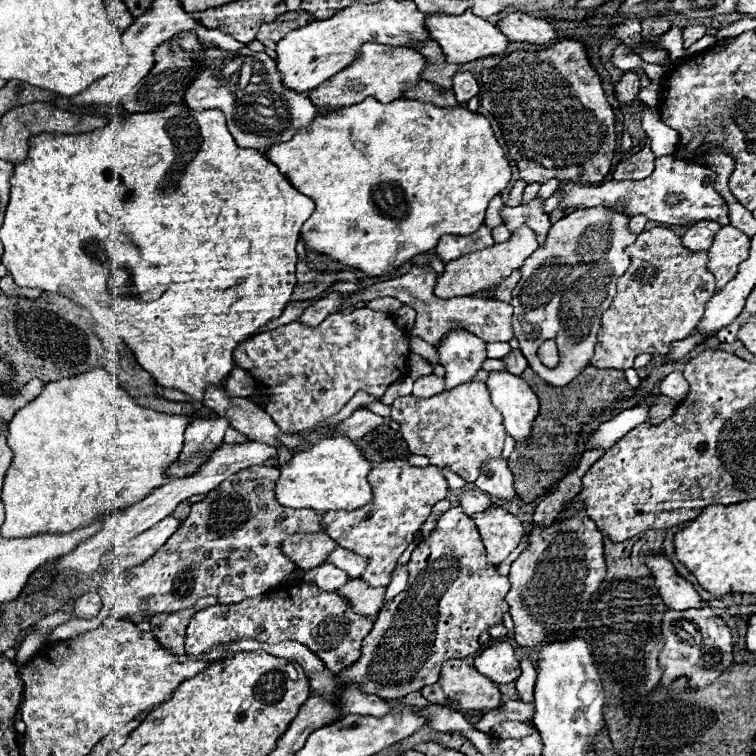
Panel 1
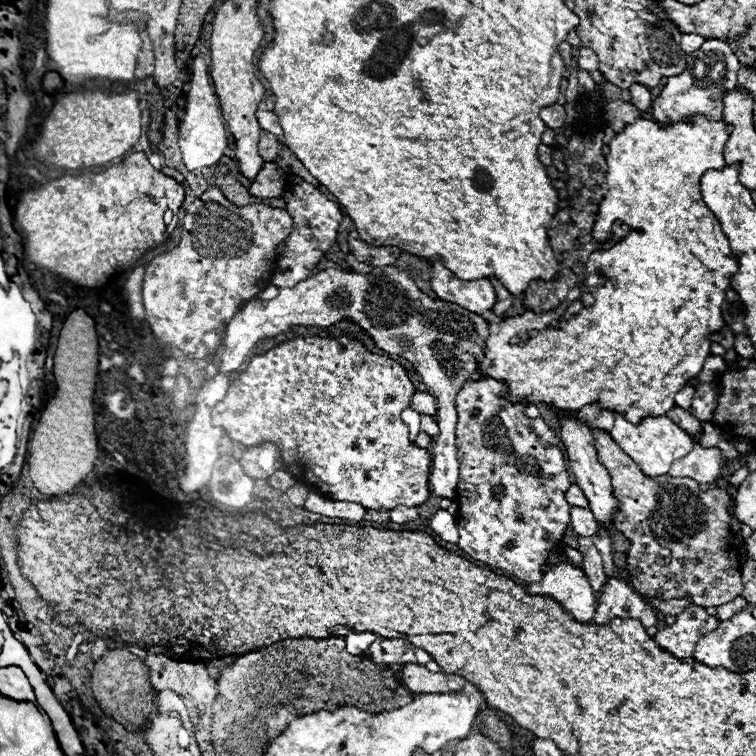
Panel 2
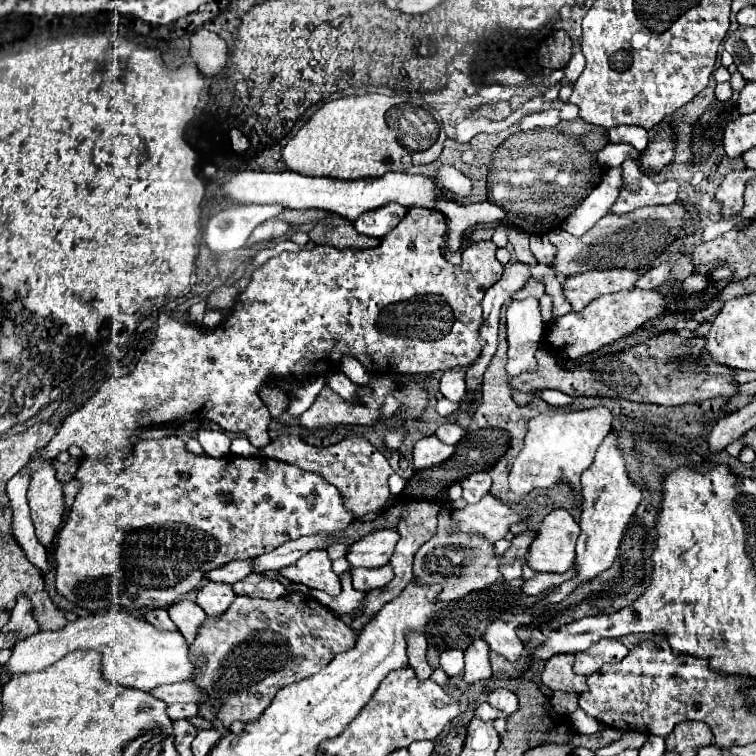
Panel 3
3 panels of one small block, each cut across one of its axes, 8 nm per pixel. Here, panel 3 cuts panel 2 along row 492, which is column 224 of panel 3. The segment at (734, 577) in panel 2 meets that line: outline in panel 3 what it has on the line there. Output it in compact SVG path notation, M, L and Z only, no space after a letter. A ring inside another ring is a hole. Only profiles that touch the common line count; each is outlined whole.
M288 592L278 600L236 596L232 606L220 614L220 618L206 618L196 640L190 644L190 654L194 654L192 658L204 656L204 664L198 664L194 684L200 686L212 700L220 702L216 718L224 724L224 728L230 728L234 720L256 720L268 708L280 688L312 676L336 654L350 650L356 644L354 636L356 632L342 618L332 614L326 606L320 606L320 602L316 602L310 594Z

